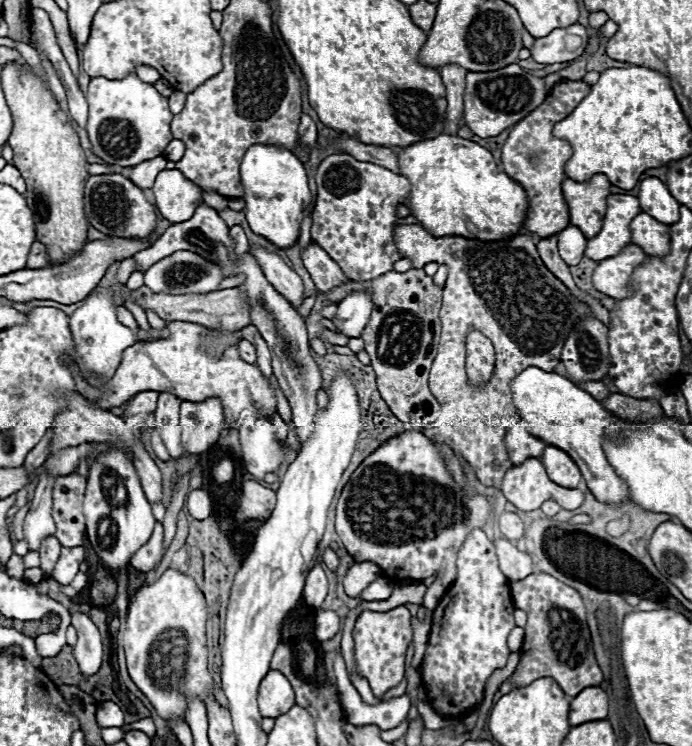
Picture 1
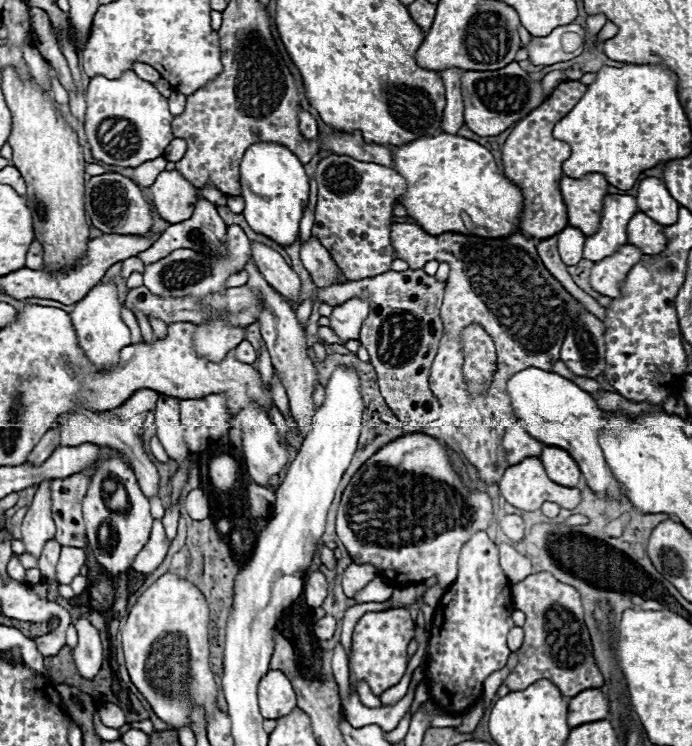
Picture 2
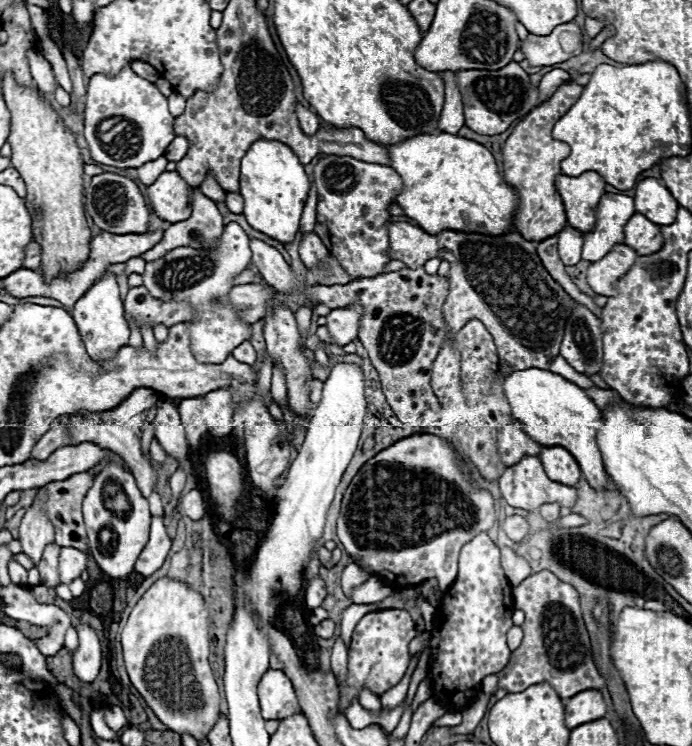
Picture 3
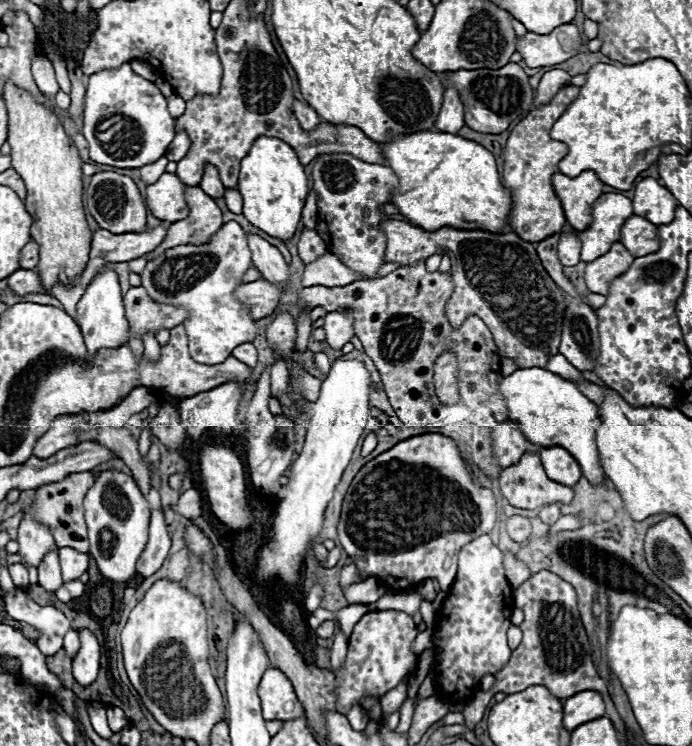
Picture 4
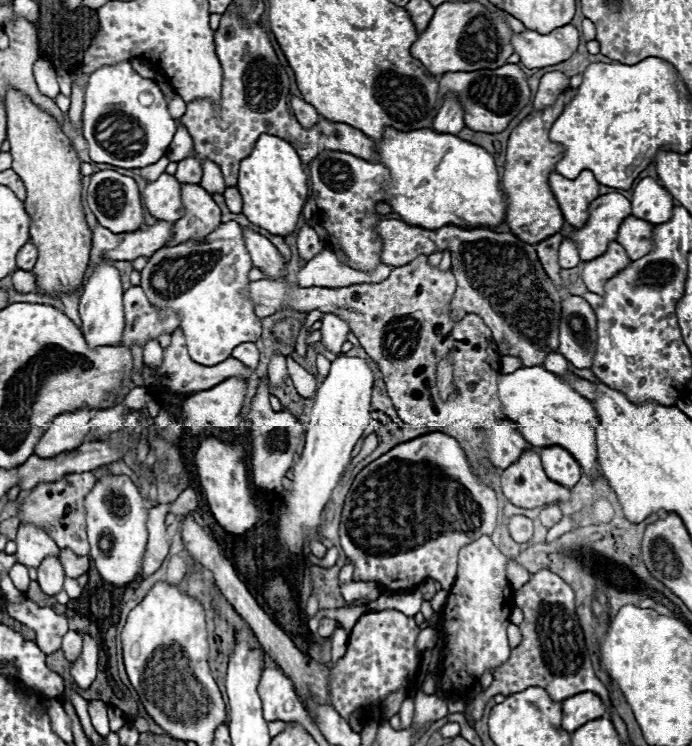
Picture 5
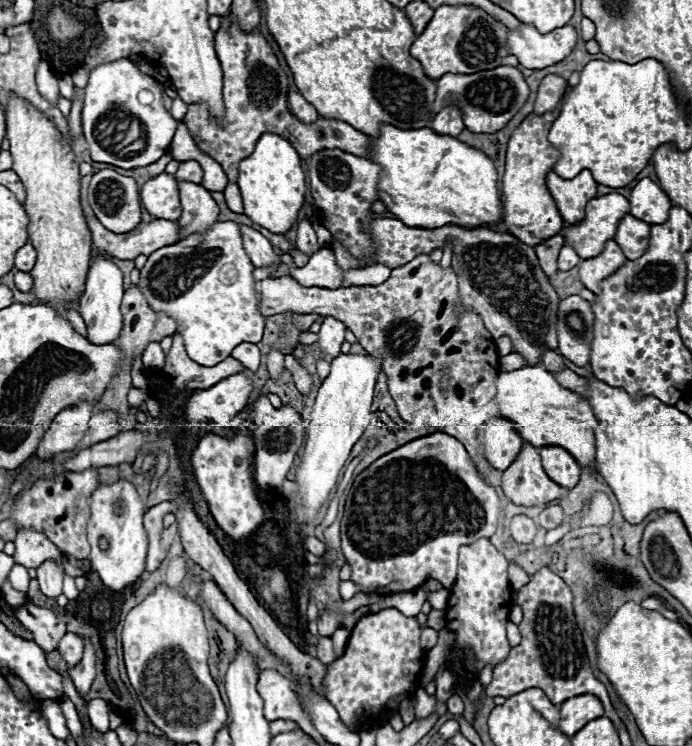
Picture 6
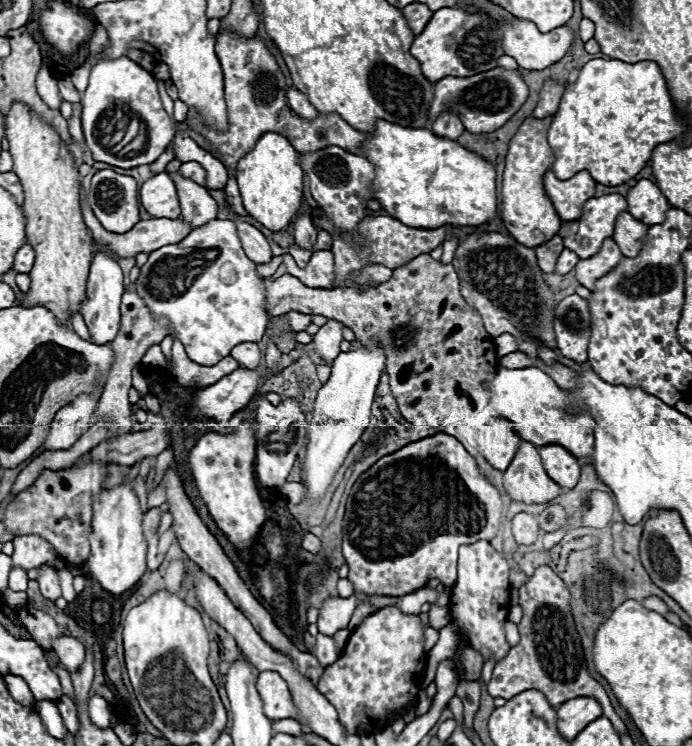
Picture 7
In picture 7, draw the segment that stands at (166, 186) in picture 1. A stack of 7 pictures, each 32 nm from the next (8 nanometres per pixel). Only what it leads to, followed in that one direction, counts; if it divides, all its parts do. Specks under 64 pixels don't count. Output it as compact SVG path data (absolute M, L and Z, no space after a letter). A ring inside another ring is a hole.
M166 172L156 174L142 184L140 202L152 218L180 218L176 186Z

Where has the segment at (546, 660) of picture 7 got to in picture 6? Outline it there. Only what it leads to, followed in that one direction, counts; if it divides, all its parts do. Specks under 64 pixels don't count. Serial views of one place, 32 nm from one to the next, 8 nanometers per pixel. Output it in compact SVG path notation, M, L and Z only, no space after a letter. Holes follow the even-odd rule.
M540 568L536 574L532 574L530 582L518 590L516 602L524 610L524 620L518 624L522 642L510 650L506 660L494 666L494 682L486 686L485 694L502 694L504 698L510 698L512 694L524 692L528 688L540 688L546 692L552 704L566 702L576 694L592 694L602 702L606 716L618 728L622 722L610 704L608 692L590 670L582 634L572 612L572 592L564 580L550 568Z

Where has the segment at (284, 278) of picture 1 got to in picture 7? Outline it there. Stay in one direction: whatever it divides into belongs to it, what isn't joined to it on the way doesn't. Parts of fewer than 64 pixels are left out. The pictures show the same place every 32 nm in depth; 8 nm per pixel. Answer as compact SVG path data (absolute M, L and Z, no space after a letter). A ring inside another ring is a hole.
M234 218L232 222L236 224L238 238L242 242L242 248L246 252L246 256L252 258L256 264L270 262L272 260L272 252L270 252L270 244L264 238L264 234L260 230L256 230L252 224L248 224L248 222L240 220L240 218Z

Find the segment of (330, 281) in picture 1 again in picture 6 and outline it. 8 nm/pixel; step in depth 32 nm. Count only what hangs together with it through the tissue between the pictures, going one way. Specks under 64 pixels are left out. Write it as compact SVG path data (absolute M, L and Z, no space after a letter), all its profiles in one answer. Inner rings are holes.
M302 218L296 224L296 246L298 246L298 250L302 250L304 254L310 254L310 256L320 250L318 242L316 242L316 232L308 218Z

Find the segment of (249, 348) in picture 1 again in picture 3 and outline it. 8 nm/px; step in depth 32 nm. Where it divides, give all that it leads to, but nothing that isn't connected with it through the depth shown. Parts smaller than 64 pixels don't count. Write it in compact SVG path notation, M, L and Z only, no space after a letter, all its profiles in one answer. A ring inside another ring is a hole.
M242 342L238 348L234 348L232 356L234 356L236 360L244 362L244 364L250 364L250 366L256 364L256 350L252 348L250 342Z

